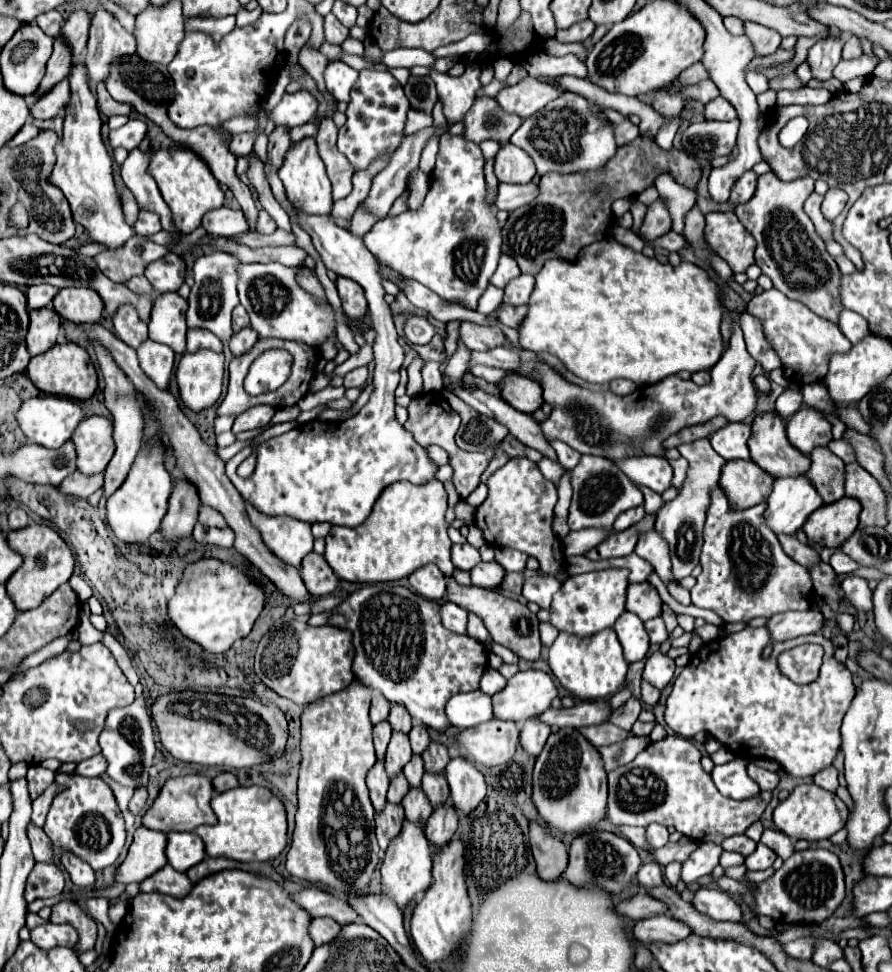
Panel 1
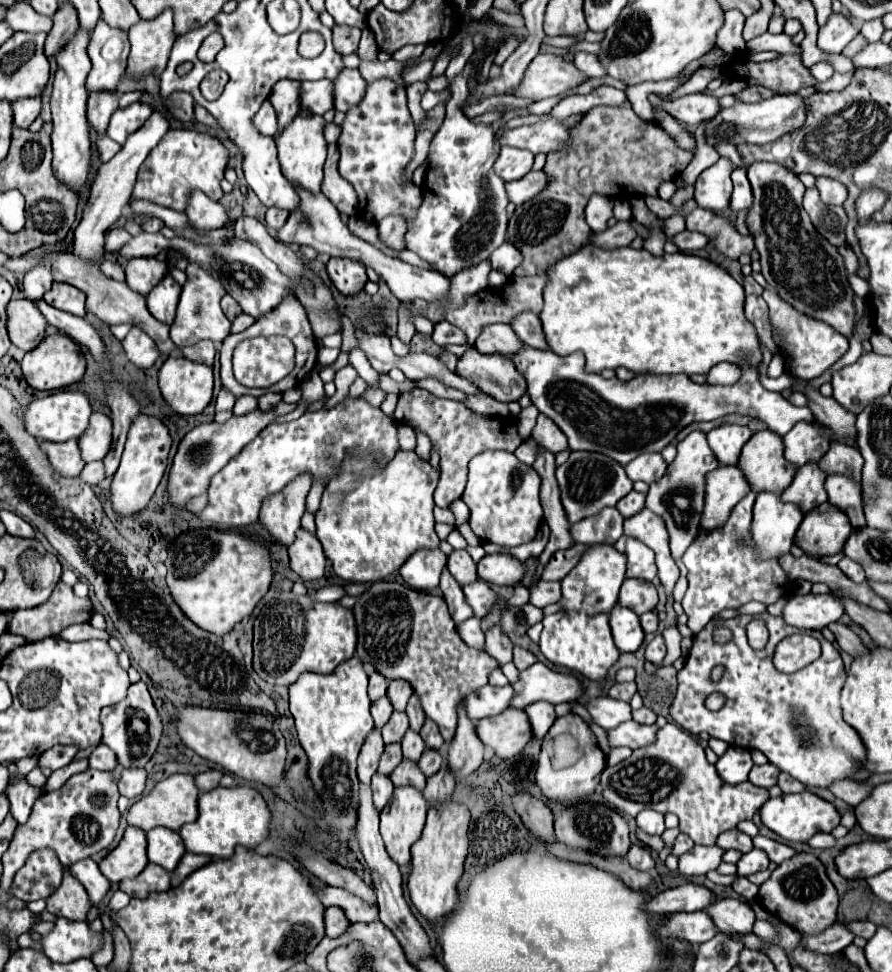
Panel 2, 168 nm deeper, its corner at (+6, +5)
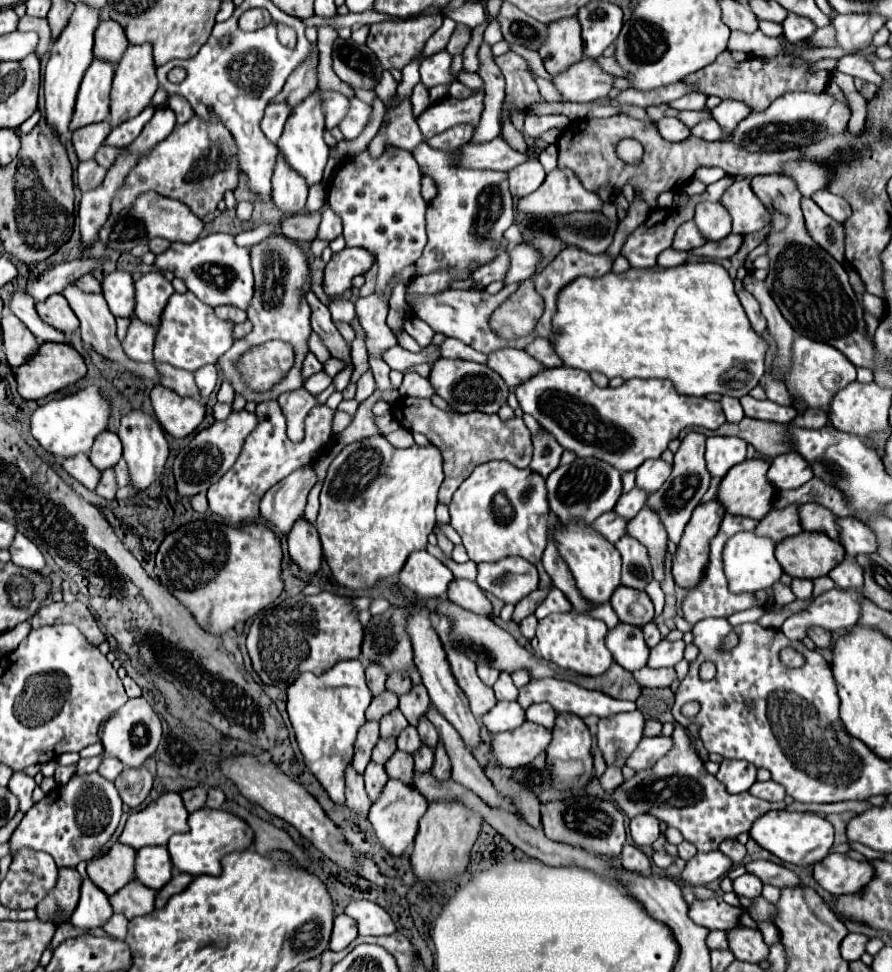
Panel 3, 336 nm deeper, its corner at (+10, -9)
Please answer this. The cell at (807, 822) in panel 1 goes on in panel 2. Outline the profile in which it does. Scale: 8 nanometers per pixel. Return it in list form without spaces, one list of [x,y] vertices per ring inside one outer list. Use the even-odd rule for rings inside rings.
[[[810,791],[768,799],[760,809],[760,817],[762,817],[762,823],[770,831],[780,835],[784,841],[794,841],[794,843],[806,843],[812,835],[830,833],[834,827],[840,825],[840,815],[838,815],[836,807]]]

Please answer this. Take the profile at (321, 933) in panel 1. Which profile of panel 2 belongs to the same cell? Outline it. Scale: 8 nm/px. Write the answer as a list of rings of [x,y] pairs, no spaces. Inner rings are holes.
[[[328,907],[324,921],[328,937],[340,937],[350,927],[350,921],[346,921],[346,913],[342,913],[342,909],[338,907]]]

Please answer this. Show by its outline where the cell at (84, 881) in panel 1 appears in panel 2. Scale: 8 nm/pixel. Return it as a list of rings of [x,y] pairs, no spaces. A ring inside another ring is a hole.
[[[90,857],[74,863],[70,867],[70,871],[86,887],[86,893],[88,893],[88,899],[92,905],[98,905],[112,887],[112,883],[100,873],[98,865]]]

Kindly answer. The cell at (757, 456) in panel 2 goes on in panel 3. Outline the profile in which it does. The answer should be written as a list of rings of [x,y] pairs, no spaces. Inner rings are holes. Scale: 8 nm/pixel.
[[[746,459],[726,473],[718,491],[718,501],[726,513],[760,521],[772,509],[776,489],[766,477],[768,467],[764,459]]]

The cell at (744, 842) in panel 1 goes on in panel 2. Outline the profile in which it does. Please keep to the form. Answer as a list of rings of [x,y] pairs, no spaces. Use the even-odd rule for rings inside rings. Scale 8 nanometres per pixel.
[[[738,829],[724,831],[724,833],[718,837],[716,845],[722,847],[722,849],[738,849],[738,851],[742,851],[742,853],[752,851],[752,839],[750,839],[746,833],[738,831]]]

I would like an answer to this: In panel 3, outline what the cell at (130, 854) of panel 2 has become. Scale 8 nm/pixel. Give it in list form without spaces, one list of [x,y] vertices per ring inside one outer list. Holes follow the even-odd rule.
[[[114,843],[106,855],[96,857],[88,863],[88,875],[106,895],[114,895],[126,883],[132,883],[136,879],[134,863],[136,849],[122,843]]]

